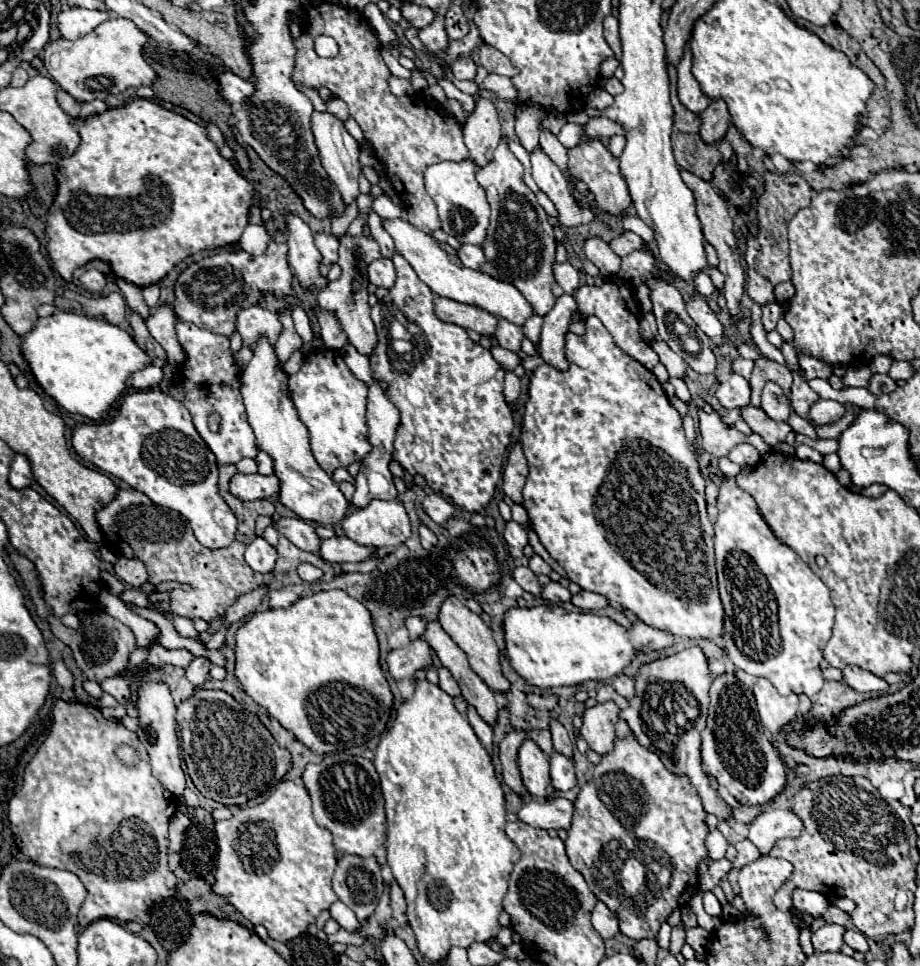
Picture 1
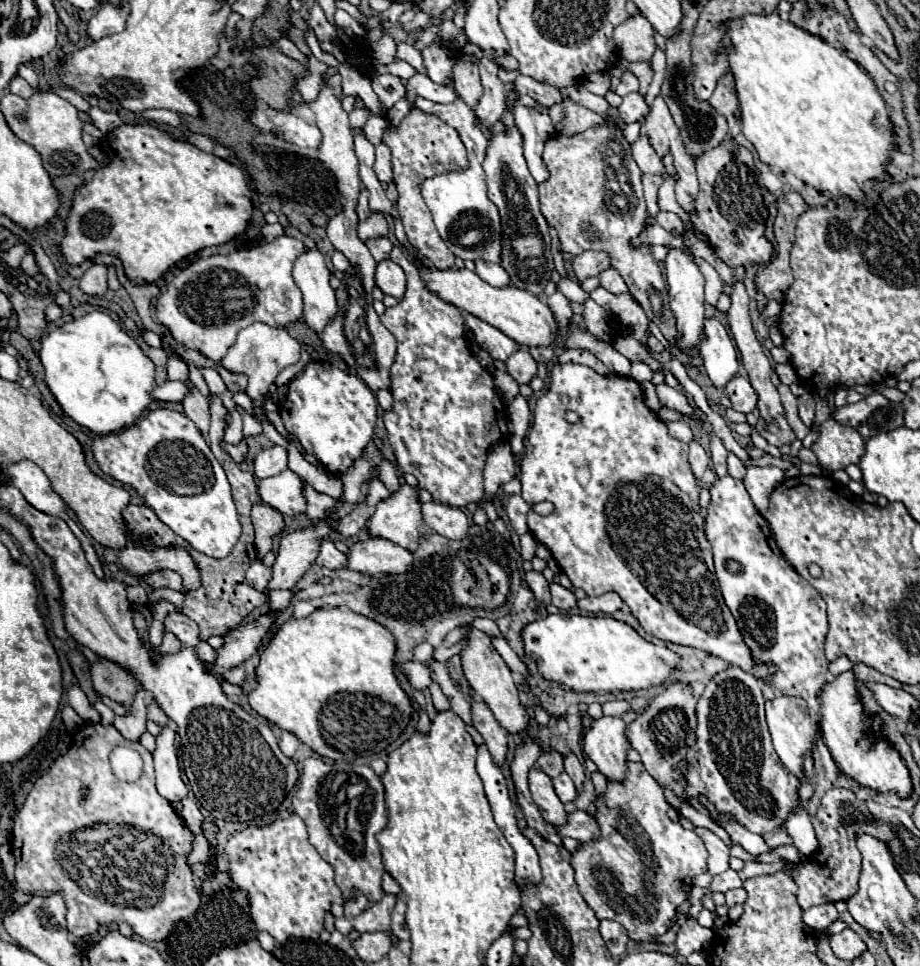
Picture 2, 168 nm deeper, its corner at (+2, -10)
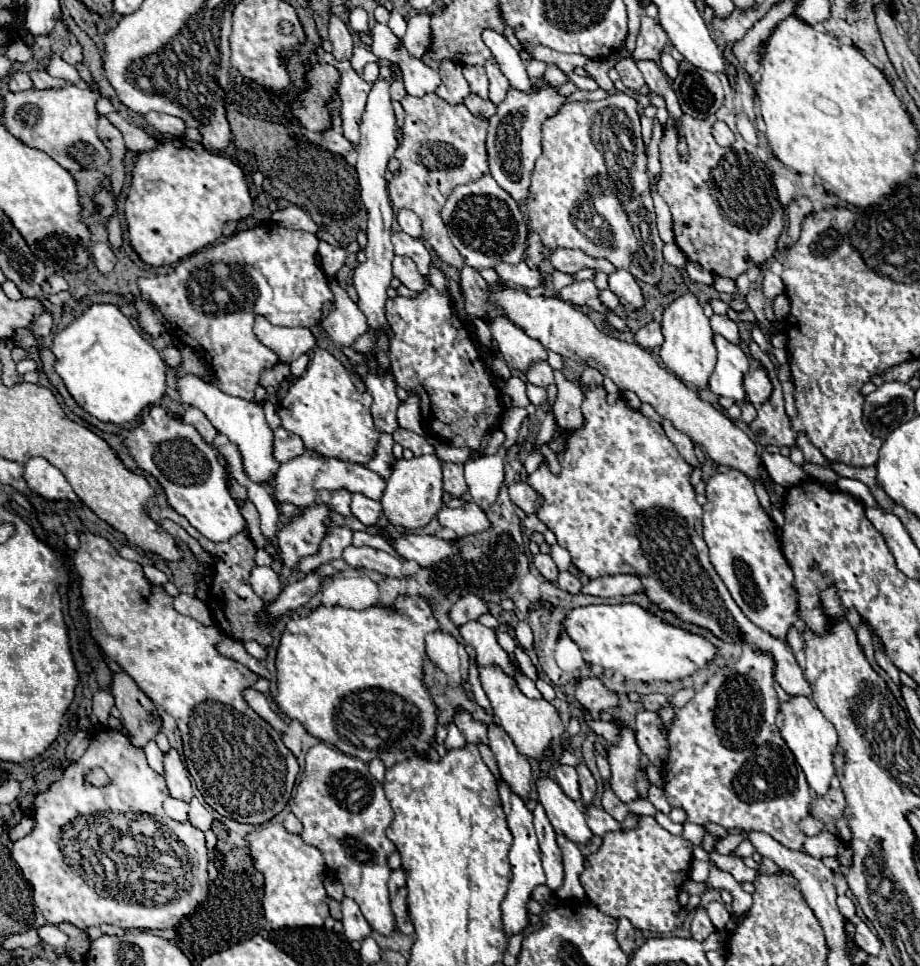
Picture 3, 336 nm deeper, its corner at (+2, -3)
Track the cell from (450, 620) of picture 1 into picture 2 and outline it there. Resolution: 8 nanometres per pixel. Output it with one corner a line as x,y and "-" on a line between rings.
470,626
470,634
466,634
466,650
460,654
462,670
466,680
470,682
472,690
490,706
494,718
508,730
508,732
520,732
526,728
526,708
520,704
520,690
516,688
514,676
502,656
496,652
496,648
490,642
490,636

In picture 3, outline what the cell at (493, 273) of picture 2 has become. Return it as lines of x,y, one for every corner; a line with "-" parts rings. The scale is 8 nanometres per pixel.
524,261
518,265
502,263
496,267
498,275
514,287
540,287
546,285
546,277
538,267
528,267

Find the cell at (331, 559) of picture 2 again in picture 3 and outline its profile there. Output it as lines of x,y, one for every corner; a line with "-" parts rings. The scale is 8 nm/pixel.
346,547
344,553
342,553
342,559
356,567
356,569
374,569
386,577
396,577
396,579
402,579
402,577
408,577
402,573
402,561
398,561
396,557
384,553
384,551
378,551
378,549
372,549
372,547

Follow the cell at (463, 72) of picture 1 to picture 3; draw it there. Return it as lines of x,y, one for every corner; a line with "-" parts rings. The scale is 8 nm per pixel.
466,65
464,67
464,77
472,87
472,93
476,93
482,99
488,99
488,77
486,69
480,65

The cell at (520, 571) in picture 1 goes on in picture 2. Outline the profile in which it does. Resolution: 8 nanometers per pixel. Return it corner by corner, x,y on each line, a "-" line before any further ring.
536,570
526,572
526,584
528,584
528,588
532,590
536,602
540,602
540,604
550,604
550,590
548,590
548,582
546,582
546,578
542,576
542,572
536,572

